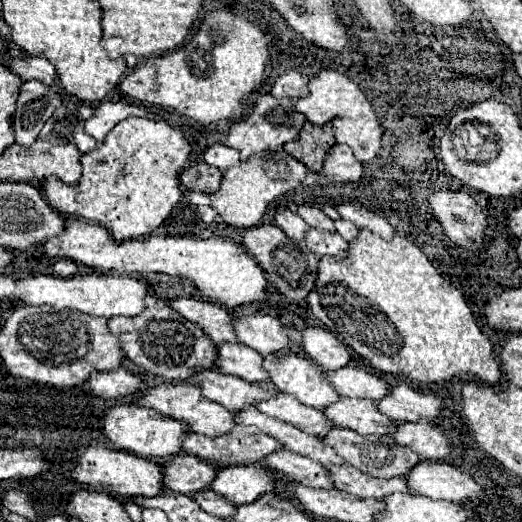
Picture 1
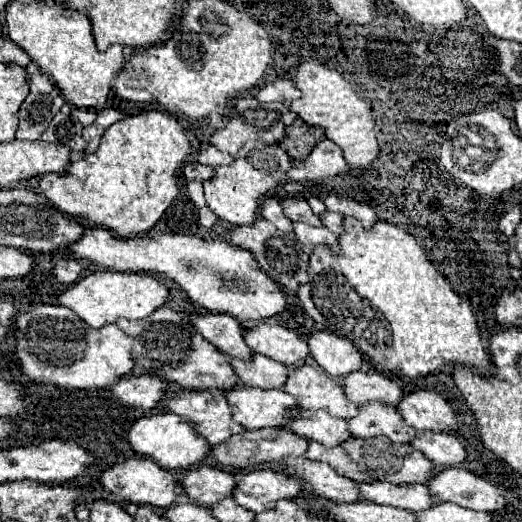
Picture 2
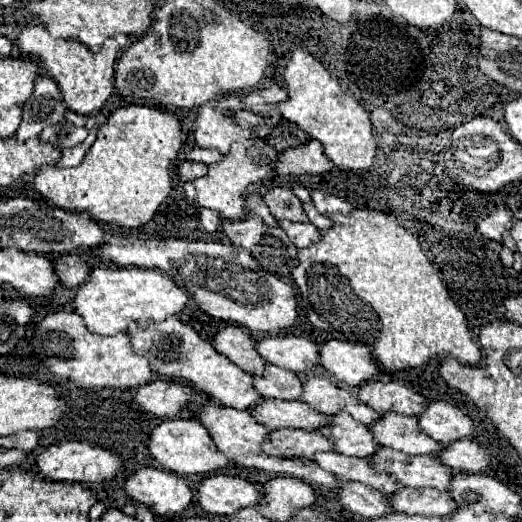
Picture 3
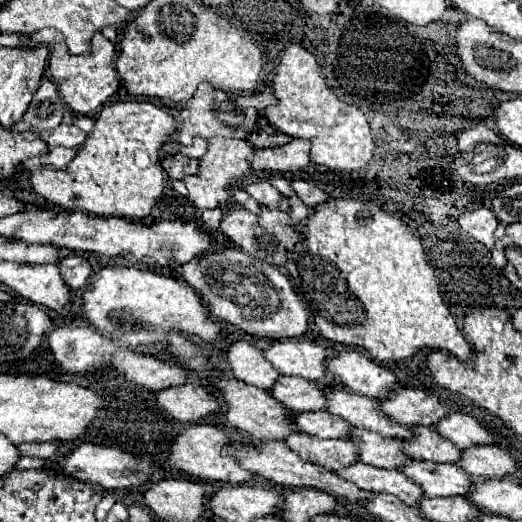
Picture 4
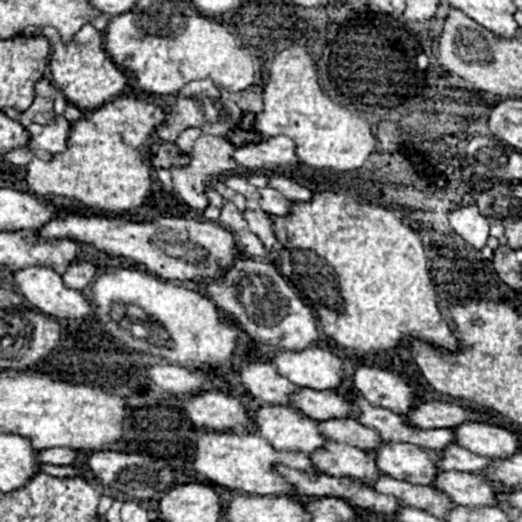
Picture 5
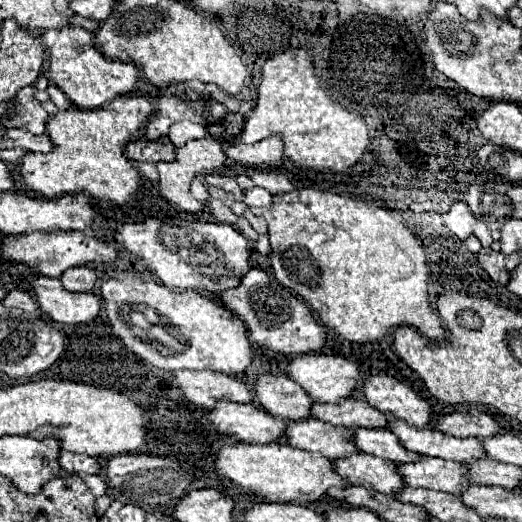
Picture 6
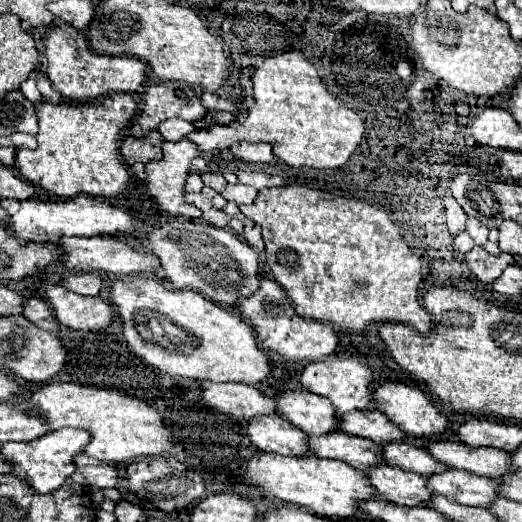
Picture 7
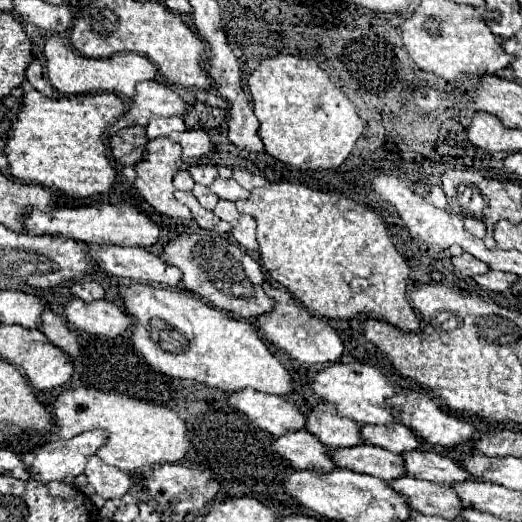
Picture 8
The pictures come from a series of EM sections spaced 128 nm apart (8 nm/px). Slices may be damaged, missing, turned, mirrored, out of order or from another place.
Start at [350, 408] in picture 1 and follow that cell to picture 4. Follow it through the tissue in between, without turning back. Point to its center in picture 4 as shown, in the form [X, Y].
[425, 444]

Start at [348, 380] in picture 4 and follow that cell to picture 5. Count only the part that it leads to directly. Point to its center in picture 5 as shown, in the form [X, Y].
[379, 387]

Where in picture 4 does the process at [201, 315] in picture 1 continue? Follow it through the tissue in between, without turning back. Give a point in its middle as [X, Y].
[249, 364]

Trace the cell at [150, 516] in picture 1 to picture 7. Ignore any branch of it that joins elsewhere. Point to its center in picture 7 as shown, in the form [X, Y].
[129, 514]

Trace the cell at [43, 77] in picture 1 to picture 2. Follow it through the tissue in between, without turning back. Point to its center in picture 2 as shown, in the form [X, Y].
[7, 53]

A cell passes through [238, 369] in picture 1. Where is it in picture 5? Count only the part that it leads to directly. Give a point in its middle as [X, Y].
[319, 406]

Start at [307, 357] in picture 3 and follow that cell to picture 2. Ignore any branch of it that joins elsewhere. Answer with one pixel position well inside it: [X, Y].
[270, 338]

